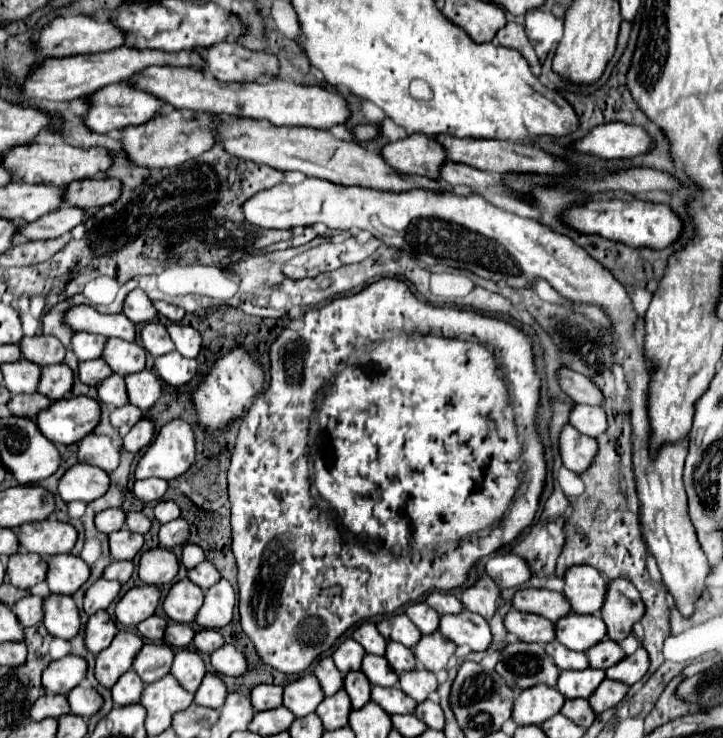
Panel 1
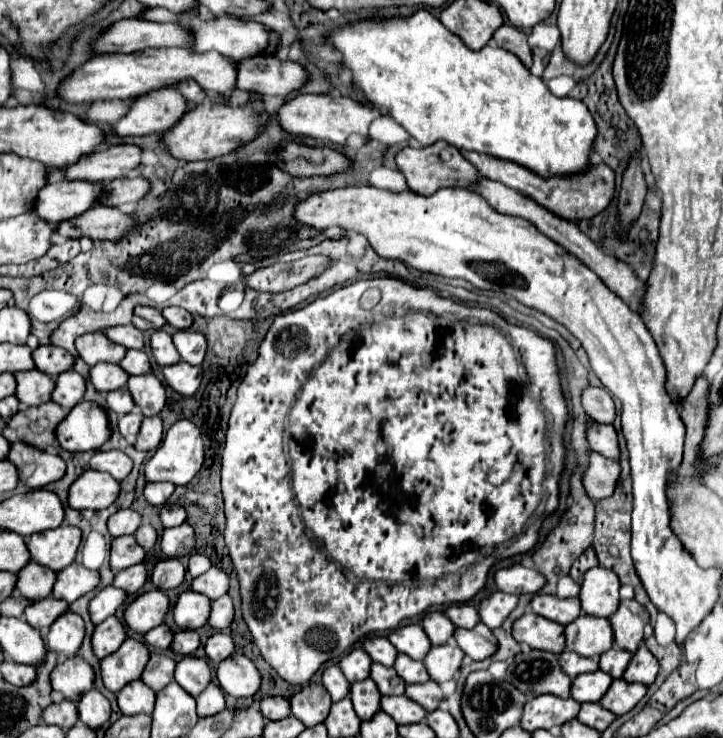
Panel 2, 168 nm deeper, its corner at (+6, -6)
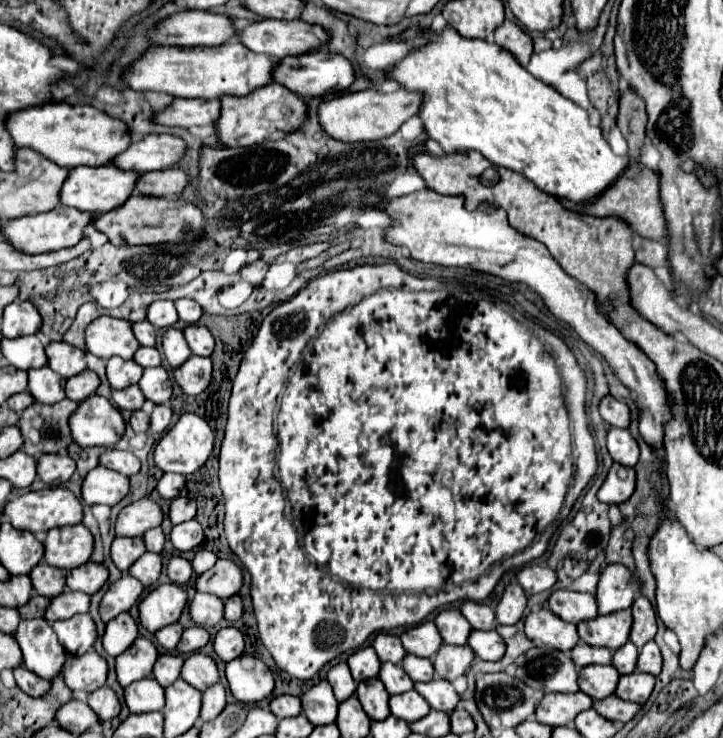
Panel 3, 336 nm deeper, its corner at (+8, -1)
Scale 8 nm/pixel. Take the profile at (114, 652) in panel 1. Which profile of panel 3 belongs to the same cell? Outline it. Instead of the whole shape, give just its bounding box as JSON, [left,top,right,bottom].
[115,638,157,686]

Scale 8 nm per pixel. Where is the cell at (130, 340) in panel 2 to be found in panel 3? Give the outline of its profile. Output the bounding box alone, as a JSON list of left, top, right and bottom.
[131,320,155,346]

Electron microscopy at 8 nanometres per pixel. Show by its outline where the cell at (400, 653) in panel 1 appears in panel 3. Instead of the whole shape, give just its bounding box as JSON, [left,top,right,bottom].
[403,654,435,682]

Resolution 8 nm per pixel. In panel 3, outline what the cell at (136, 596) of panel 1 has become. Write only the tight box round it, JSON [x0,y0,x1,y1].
[139,584,187,632]

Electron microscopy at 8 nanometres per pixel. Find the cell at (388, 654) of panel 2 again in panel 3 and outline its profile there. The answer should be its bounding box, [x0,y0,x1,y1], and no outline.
[373,632,405,664]

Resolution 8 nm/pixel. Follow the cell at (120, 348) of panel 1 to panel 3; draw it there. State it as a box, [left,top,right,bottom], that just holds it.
[133,348,163,368]

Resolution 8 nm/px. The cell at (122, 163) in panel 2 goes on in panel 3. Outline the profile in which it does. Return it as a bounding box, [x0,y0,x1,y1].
[113,134,185,172]

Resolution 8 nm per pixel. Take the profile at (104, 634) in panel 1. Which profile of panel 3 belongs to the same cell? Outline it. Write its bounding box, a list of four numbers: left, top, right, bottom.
[103,612,137,656]

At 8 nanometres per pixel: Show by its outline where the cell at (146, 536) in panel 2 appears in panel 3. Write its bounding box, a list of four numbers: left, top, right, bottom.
[143,528,165,554]

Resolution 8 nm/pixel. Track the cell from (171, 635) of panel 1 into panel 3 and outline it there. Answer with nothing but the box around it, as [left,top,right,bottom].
[177,626,209,654]

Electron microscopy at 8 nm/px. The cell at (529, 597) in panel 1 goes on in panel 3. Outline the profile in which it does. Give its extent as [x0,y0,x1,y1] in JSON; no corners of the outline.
[547,590,597,624]

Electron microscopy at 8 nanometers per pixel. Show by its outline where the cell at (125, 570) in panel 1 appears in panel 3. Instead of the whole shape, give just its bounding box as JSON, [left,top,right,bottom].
[127,552,161,586]

